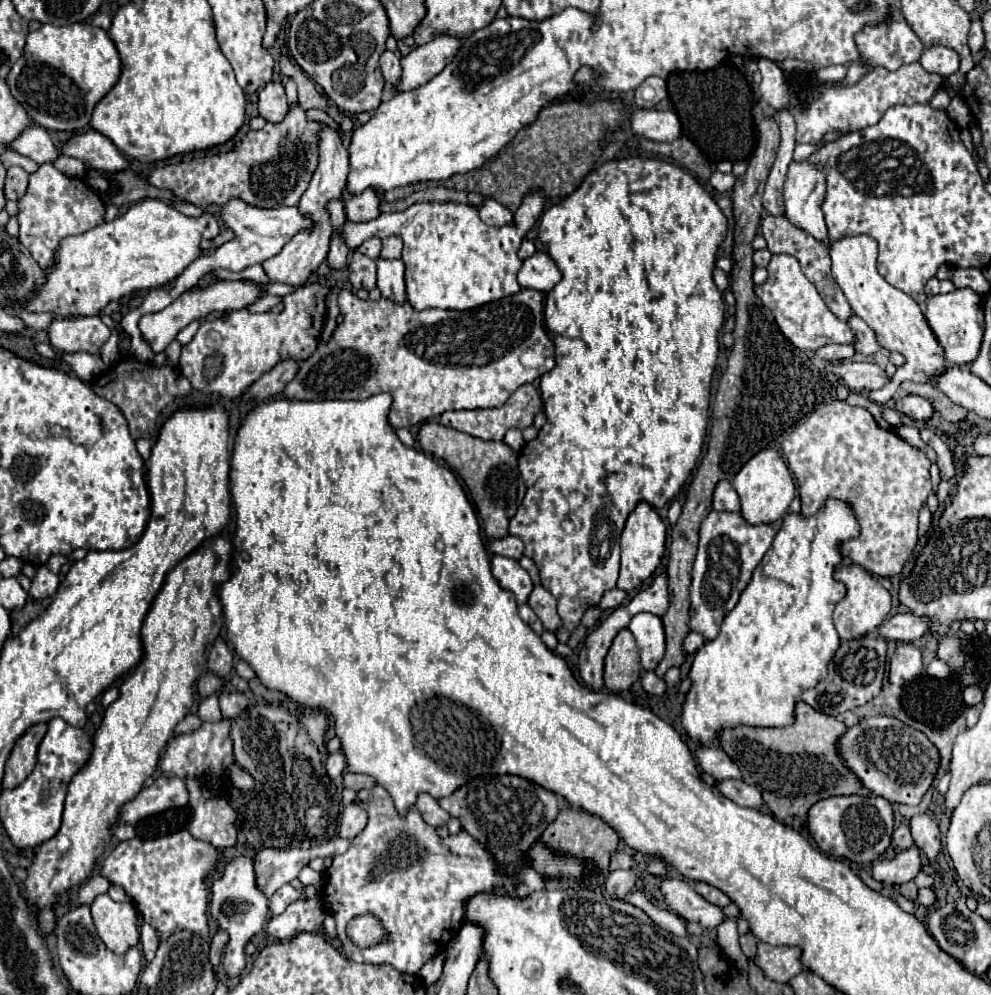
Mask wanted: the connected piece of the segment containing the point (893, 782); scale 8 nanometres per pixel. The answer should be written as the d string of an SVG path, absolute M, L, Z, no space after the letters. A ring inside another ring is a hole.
M889 716L859 720L859 724L849 728L839 738L837 746L847 768L859 776L863 786L867 786L873 794L883 796L891 804L917 806L933 784L941 762L937 746L923 732Z

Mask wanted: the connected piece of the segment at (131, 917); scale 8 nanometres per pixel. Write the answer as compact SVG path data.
M99 894L91 904L91 916L99 938L111 952L123 954L139 944L137 916L131 904L115 902L109 894Z

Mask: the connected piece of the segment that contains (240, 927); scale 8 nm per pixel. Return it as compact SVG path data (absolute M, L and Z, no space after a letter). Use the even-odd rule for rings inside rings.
M237 856L237 858L229 860L223 866L221 874L217 874L217 878L213 880L211 908L209 908L209 914L215 920L215 924L219 924L219 928L223 928L229 934L229 942L225 944L223 958L221 958L221 966L229 978L235 978L243 972L243 968L247 964L245 944L251 940L253 934L257 934L263 928L263 924L267 922L267 912L269 912L267 898L255 886L253 862L245 856Z

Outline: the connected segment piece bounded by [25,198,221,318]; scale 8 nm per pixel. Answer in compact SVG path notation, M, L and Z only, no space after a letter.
M141 200L131 206L119 218L95 226L79 236L69 236L61 242L57 252L55 266L47 272L47 282L37 288L37 296L33 302L27 302L27 310L31 312L53 312L59 316L99 316L99 312L113 300L121 300L131 296L137 290L161 288L169 280L175 280L191 262L201 258L201 240L211 240L221 232L219 220L211 212L203 212L199 218L185 216L177 212L163 200Z

